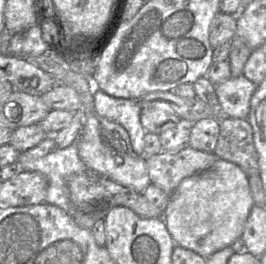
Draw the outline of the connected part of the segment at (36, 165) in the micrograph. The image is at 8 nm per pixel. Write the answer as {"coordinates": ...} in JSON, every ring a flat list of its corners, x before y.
{"coordinates":[[48,135,36,146,20,152,20,156,16,162,20,162,22,171,34,171,44,175,47,179,48,190,45,198,45,203,55,205,67,212,74,222,81,228,92,231,97,220,77,211,70,202,69,191,67,187,67,179,71,174,85,172,88,167,82,162,78,155,79,136,72,142,71,145,64,149,56,149,54,135]]}

